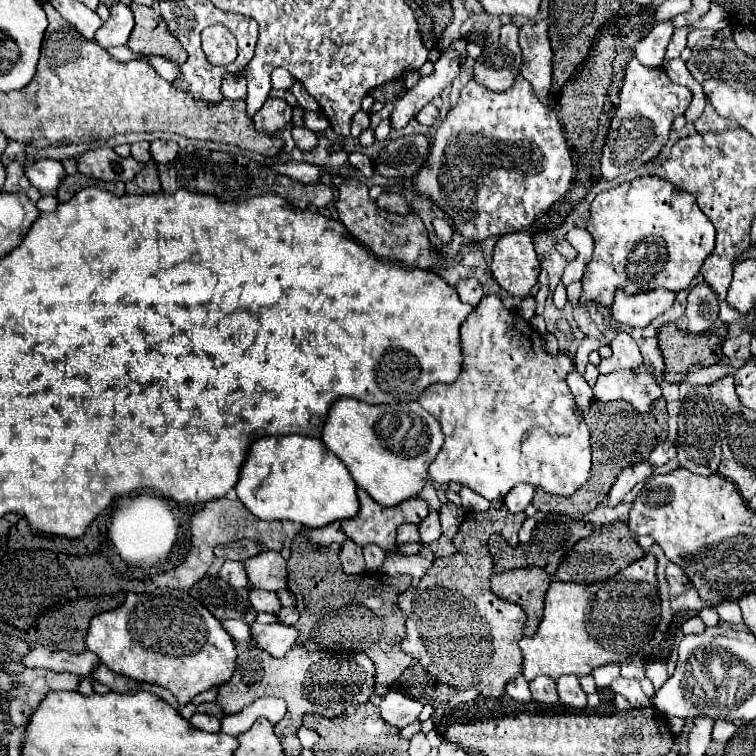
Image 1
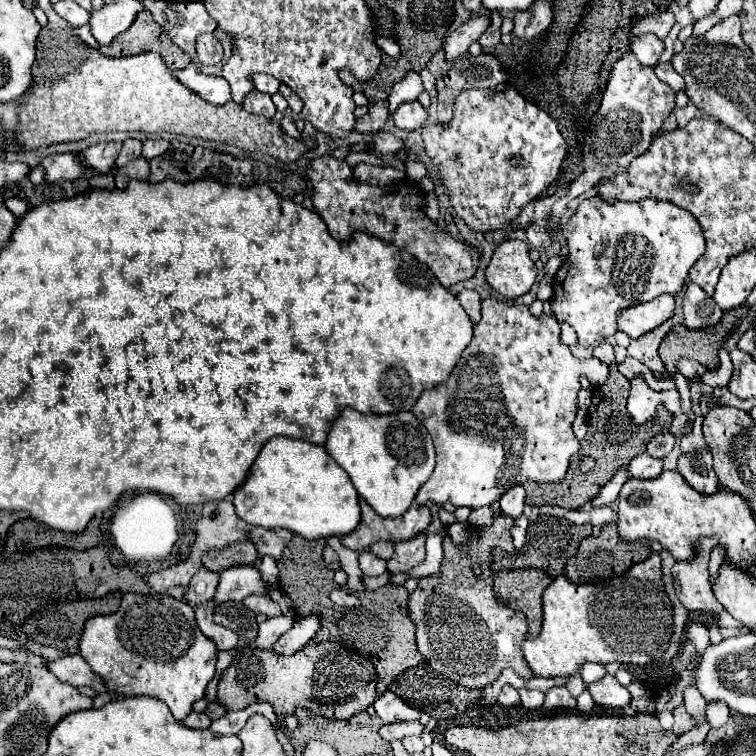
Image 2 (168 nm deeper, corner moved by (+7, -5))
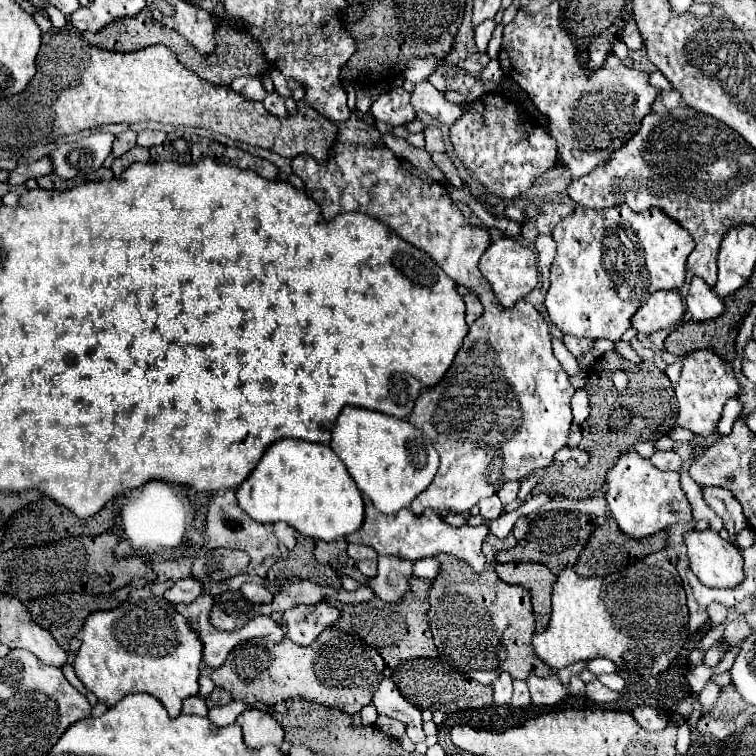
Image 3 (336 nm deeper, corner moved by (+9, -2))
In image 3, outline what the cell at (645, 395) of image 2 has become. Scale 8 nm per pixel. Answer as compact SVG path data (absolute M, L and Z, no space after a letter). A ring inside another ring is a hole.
M696 350L696 352L688 354L683 360L681 377L674 387L674 392L678 401L676 424L682 428L688 428L688 430L692 430L700 436L708 436L710 432L714 432L714 428L720 420L724 402L730 396L738 394L738 382L734 378L734 372L732 372L730 364L720 360L710 350ZM706 366L712 366L712 380L708 380Z

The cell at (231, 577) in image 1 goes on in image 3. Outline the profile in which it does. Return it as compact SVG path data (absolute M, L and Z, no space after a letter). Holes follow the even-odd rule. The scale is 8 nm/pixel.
M188 576L188 578L184 578L184 580L178 580L164 596L166 596L166 600L170 600L172 604L180 604L180 602L192 602L192 600L196 600L200 594L202 594L202 590L204 590L204 586L202 586L202 582L198 582L198 580L194 580L192 576Z

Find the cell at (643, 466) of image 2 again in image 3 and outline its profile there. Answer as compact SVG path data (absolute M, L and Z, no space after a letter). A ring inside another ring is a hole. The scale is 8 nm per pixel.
M654 452L650 456L650 462L660 468L660 470L680 470L682 468L682 460L676 452Z

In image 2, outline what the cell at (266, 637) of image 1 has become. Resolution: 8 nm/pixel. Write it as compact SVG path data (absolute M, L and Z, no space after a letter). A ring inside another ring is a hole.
M316 615L298 617L294 621L292 629L276 641L274 651L282 653L282 655L292 655L292 653L300 651L306 643L310 643L314 639L314 635L318 633L318 629L320 629L320 619Z

